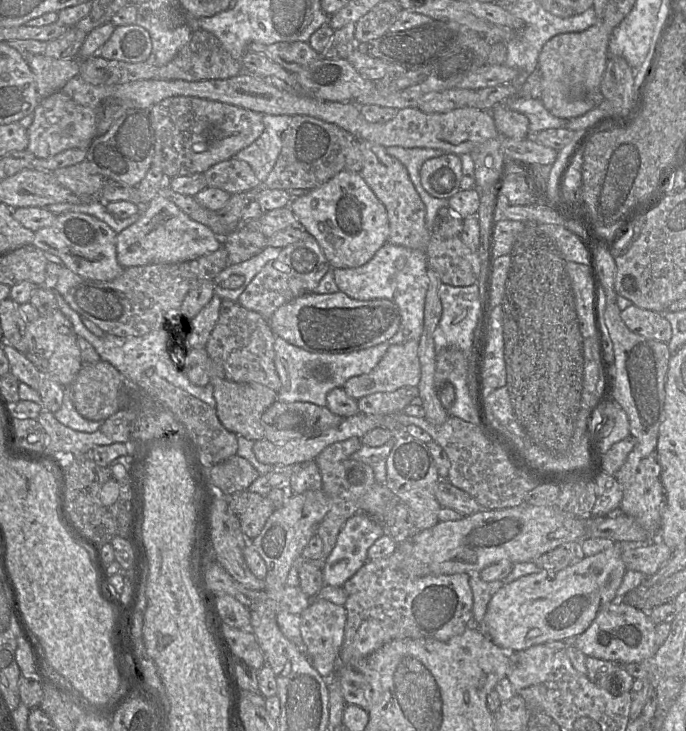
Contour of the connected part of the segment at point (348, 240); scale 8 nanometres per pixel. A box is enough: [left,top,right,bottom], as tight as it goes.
[289,172,388,269]

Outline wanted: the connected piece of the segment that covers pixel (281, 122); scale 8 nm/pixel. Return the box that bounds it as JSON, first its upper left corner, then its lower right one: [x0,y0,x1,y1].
[233,114,293,182]

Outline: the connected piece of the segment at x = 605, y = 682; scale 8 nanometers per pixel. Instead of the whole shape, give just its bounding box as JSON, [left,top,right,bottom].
[586,657,636,696]

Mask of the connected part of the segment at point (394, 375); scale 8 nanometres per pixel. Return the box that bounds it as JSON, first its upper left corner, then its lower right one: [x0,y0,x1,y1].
[343,340,421,400]

